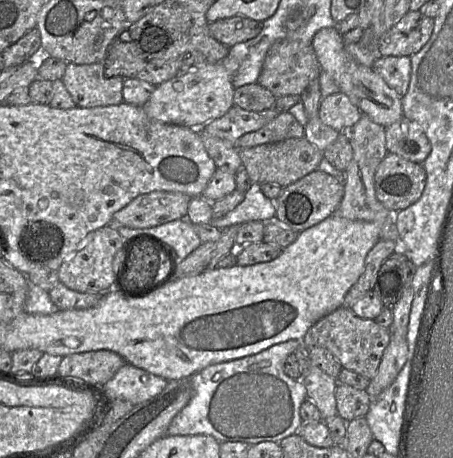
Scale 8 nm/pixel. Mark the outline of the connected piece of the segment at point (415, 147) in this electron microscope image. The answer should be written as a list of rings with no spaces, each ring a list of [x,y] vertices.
[[[403,117],[385,128],[388,153],[411,162],[424,162],[431,151],[431,144],[418,123]]]

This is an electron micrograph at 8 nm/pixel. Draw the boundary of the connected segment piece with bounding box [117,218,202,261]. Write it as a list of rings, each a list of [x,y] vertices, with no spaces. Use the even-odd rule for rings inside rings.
[[[181,218],[150,228],[117,226],[117,231],[126,244],[131,244],[135,236],[153,236],[165,244],[177,261],[181,261],[202,244],[193,225],[187,218]]]

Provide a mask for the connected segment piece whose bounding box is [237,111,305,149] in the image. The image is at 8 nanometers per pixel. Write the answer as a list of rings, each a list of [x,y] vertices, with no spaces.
[[[280,112],[261,129],[241,136],[237,141],[238,149],[277,143],[292,138],[305,137],[305,127],[289,112]]]

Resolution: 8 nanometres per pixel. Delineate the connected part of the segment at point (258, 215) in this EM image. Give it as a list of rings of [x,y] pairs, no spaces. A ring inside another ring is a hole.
[[[253,183],[243,201],[225,216],[213,219],[210,225],[220,230],[250,221],[276,221],[276,201],[267,198],[259,183]]]

